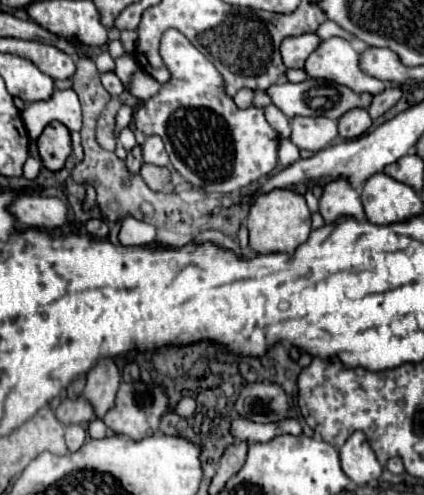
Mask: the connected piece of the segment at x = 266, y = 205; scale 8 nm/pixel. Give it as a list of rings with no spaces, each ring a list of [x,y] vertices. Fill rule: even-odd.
[[[271,190],[269,194],[259,194],[251,210],[247,214],[247,228],[249,228],[249,246],[255,252],[293,252],[301,242],[305,242],[311,234],[311,212],[303,194],[293,190]]]

